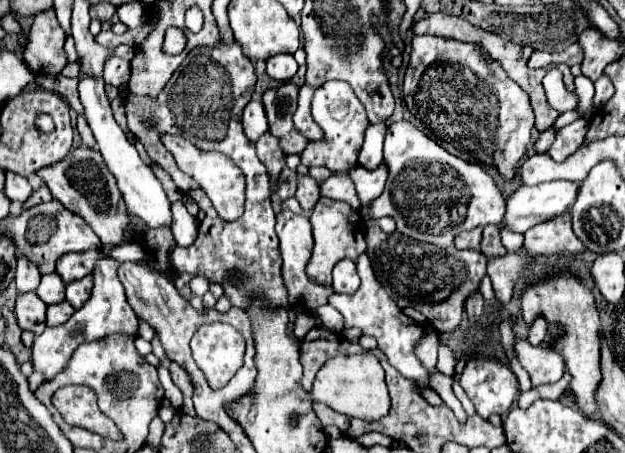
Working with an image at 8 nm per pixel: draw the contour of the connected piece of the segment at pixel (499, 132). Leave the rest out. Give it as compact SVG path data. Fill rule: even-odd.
M415 36L413 54L405 74L403 100L409 112L423 124L425 132L449 154L477 164L485 162L497 168L505 182L513 182L519 170L519 162L525 158L531 144L531 102L529 96L525 96L525 92L503 72L501 66L485 60L485 56L475 44L463 44L439 36Z

